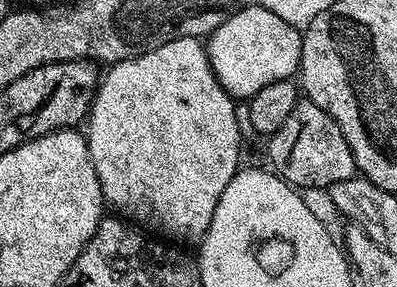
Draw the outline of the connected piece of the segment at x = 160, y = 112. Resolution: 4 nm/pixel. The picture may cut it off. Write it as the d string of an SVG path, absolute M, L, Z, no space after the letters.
M183 37L182 39L174 39L170 43L166 43L165 45L163 45L162 47L158 47L154 51L150 51L146 55L138 55L134 59L126 59L125 61L116 62L115 65L111 66L111 68L107 70L108 81L101 80L99 82L98 88L96 90L96 98L92 100L91 110L86 118L86 126L88 125L88 129L86 128L86 136L88 138L88 150L90 151L90 159L94 163L94 171L98 175L98 183L100 184L100 186L102 187L102 191L104 192L105 202L107 202L107 204L111 206L111 208L113 205L113 207L117 209L113 210L115 210L115 212L119 214L121 218L127 219L129 222L131 222L133 226L139 227L141 230L147 231L149 234L155 235L157 238L167 239L172 243L180 243L176 241L193 241L193 243L199 243L203 241L204 236L206 235L206 231L210 227L210 219L214 219L214 207L218 207L218 199L222 195L222 191L226 191L226 183L230 183L230 179L238 172L242 165L242 162L240 162L240 145L242 145L242 138L239 133L237 116L235 114L237 102L218 83L218 79L216 78L216 76L214 75L214 71L212 70L210 59L208 58L207 48L200 47L200 49L196 49L196 45L198 45L197 38Z

